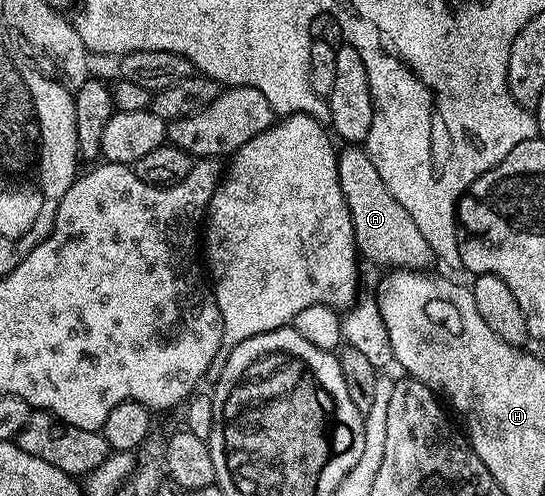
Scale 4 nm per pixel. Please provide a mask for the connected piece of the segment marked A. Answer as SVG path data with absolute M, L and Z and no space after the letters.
M343 147L338 150L338 155L337 175L341 191L345 195L345 203L349 207L358 256L364 262L372 261L375 265L384 265L384 270L387 271L430 270L431 264L436 264L437 261L434 251L429 243L425 243L425 235L421 235L421 230L417 223L413 223L409 211L405 211L405 207L401 207L397 199L393 199L381 175L377 175L377 167L373 167L373 159L366 148Z

